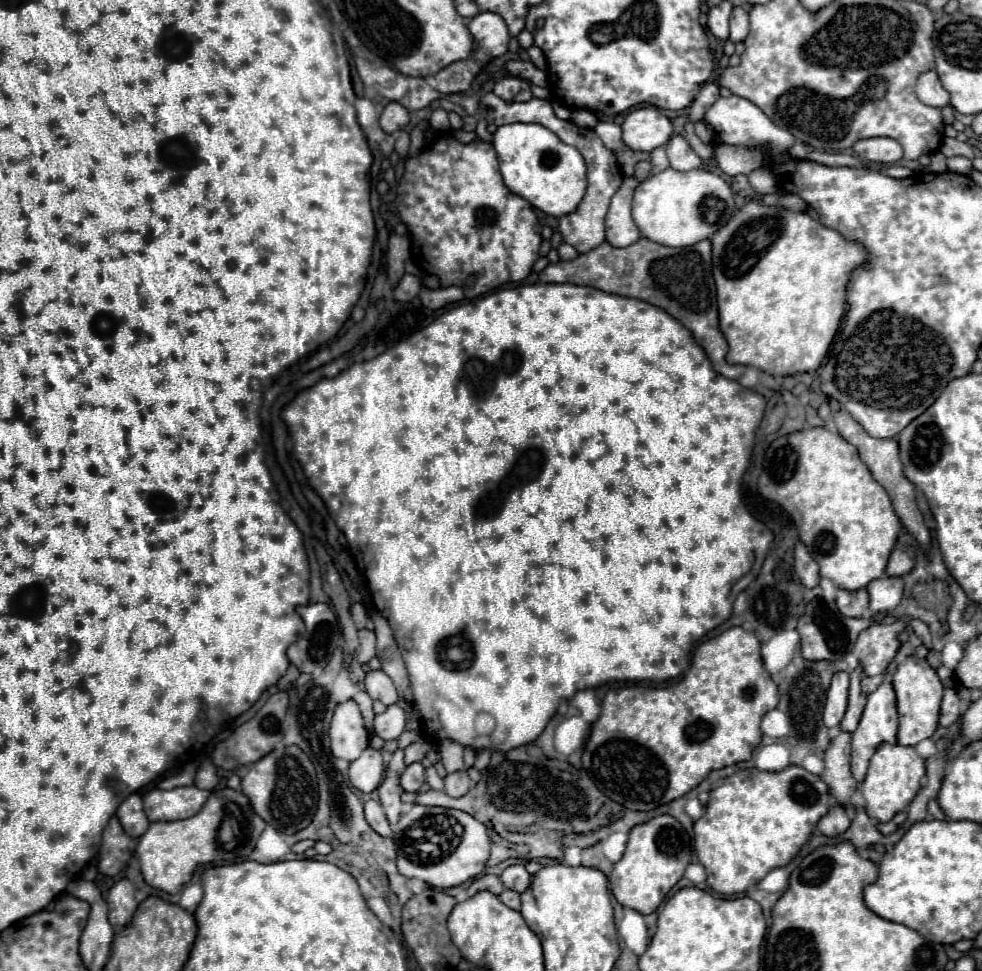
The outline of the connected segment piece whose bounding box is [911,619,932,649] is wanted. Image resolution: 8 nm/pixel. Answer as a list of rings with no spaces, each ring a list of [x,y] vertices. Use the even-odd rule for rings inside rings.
[[[919,619],[912,620],[911,627],[915,634],[922,640],[923,644],[930,649],[932,637],[929,627]]]

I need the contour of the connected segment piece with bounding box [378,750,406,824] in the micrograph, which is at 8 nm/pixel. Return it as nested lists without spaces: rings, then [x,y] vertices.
[[[396,750],[392,756],[392,762],[386,770],[386,780],[384,784],[378,788],[380,792],[380,802],[384,806],[386,818],[390,824],[396,824],[400,818],[400,810],[402,810],[402,802],[400,802],[400,794],[404,792],[400,788],[400,774],[406,768],[404,764],[404,750]]]

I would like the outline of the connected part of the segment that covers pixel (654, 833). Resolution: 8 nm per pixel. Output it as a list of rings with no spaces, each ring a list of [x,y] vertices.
[[[668,814],[656,816],[650,822],[634,826],[630,830],[626,852],[622,860],[614,864],[614,870],[610,874],[610,890],[622,906],[632,908],[640,914],[652,914],[674,888],[674,884],[684,876],[690,858],[690,836],[682,828],[682,824]]]

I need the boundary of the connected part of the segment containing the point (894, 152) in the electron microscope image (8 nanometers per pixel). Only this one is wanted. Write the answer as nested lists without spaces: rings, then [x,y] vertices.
[[[892,138],[858,140],[852,148],[864,160],[878,162],[878,164],[892,164],[892,162],[898,162],[902,158],[902,146]]]

